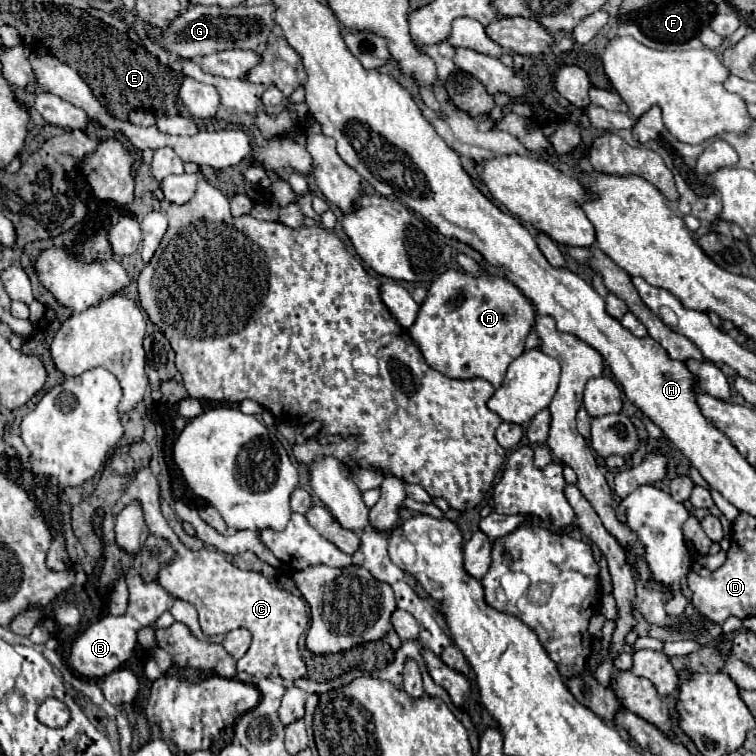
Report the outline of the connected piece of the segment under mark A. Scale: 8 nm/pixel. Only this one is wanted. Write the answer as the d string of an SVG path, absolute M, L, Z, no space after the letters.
M463 270L443 272L421 302L409 336L425 362L447 378L483 378L501 386L507 366L525 350L525 338L535 324L533 302L507 278L495 274L471 276Z

